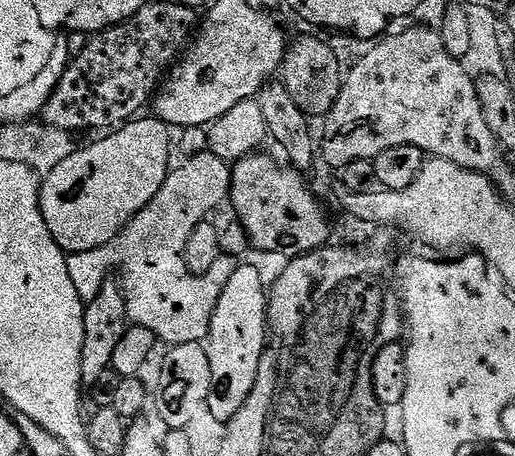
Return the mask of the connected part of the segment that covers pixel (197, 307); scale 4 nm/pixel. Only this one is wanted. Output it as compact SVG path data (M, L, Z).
M250 99L248 101L242 101L240 104L236 104L232 111L226 112L224 116L215 121L208 130L207 135L207 147L209 152L204 154L196 154L185 159L186 163L183 166L175 165L173 169L169 171L164 180L164 184L160 188L160 192L156 192L156 196L149 202L146 207L140 211L131 222L122 229L122 231L114 237L114 239L108 244L104 244L100 248L92 248L88 252L76 252L75 254L67 254L68 260L68 276L72 276L72 284L76 284L76 292L83 300L89 300L96 296L96 292L100 292L100 288L107 285L109 276L113 270L119 270L122 273L122 279L120 279L121 285L124 287L124 293L126 296L126 316L127 319L135 326L143 326L152 332L159 343L164 344L167 342L167 347L179 346L180 344L188 344L189 342L201 342L205 343L210 336L210 325L212 324L212 312L216 312L216 304L220 300L220 292L224 292L224 284L228 284L228 280L232 280L232 272L236 272L236 268L239 263L234 260L222 260L213 264L212 270L202 277L198 277L189 271L188 264L185 263L185 248L188 247L189 237L192 236L193 229L200 223L207 221L211 217L210 213L221 204L222 201L226 202L231 197L231 171L232 163L239 161L241 158L253 155L259 148L257 148L264 140L267 141L269 135L269 126L267 121L264 120L264 114L260 110L257 99Z

